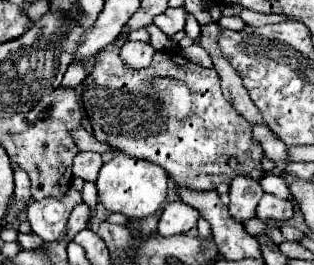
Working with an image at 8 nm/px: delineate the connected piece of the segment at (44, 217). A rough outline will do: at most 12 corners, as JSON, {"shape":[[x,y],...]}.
{"shape":[[82,196],[32,200],[28,220],[44,242],[66,238],[66,220]]}

